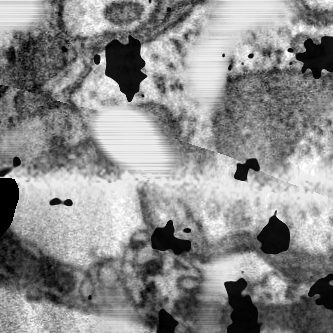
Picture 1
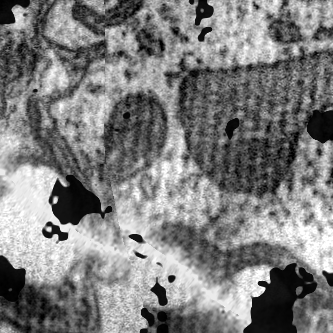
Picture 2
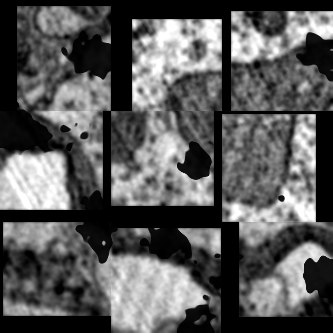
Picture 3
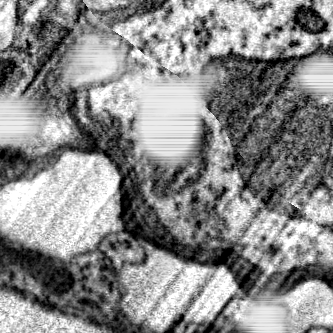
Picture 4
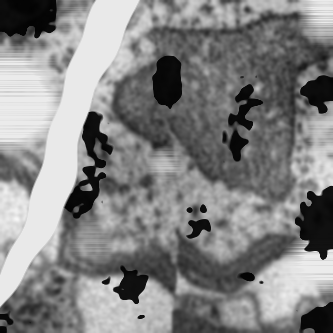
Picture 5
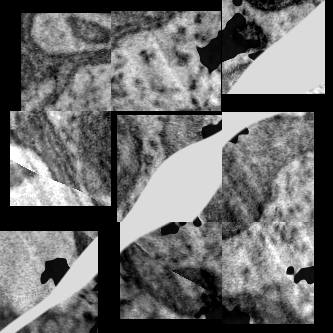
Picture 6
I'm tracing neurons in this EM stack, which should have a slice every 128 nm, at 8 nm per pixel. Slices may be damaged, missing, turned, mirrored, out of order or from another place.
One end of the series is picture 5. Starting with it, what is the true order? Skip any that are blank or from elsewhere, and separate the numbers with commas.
5, 3, 4, 2, 6, 1

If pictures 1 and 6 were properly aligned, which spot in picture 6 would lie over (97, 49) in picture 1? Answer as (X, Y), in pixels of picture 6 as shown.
(78, 69)

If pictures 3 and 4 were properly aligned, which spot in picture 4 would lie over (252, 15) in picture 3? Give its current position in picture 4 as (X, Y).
(280, 6)

